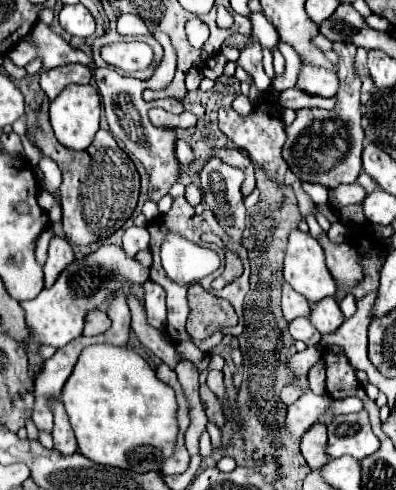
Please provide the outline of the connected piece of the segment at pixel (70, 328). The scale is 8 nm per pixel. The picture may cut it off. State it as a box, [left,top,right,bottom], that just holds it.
[20,240,148,348]

